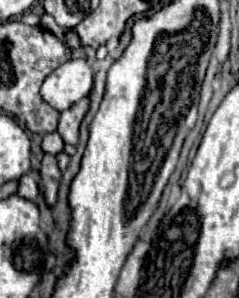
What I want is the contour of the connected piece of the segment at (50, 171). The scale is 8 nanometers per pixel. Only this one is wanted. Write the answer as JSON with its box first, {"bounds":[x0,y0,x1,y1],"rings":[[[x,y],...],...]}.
{"bounds":[41,155,61,207],"rings":[[[45,155],[41,161],[41,191],[45,197],[45,203],[49,207],[55,205],[57,201],[57,189],[59,189],[59,181],[61,181],[61,171],[57,167],[57,159],[55,155]]]}

